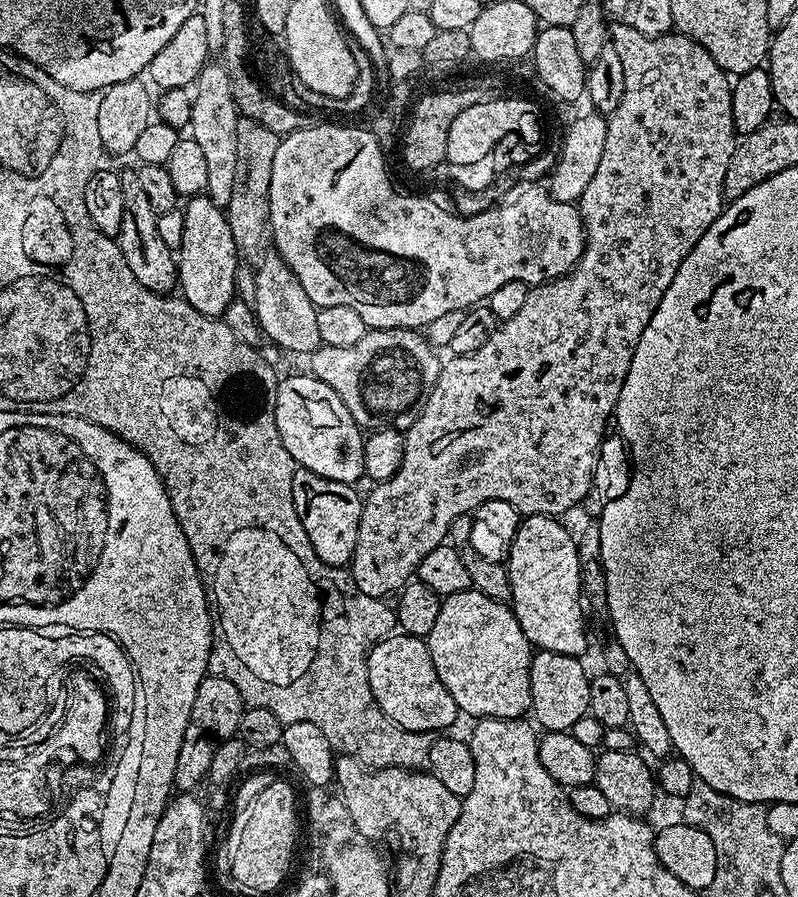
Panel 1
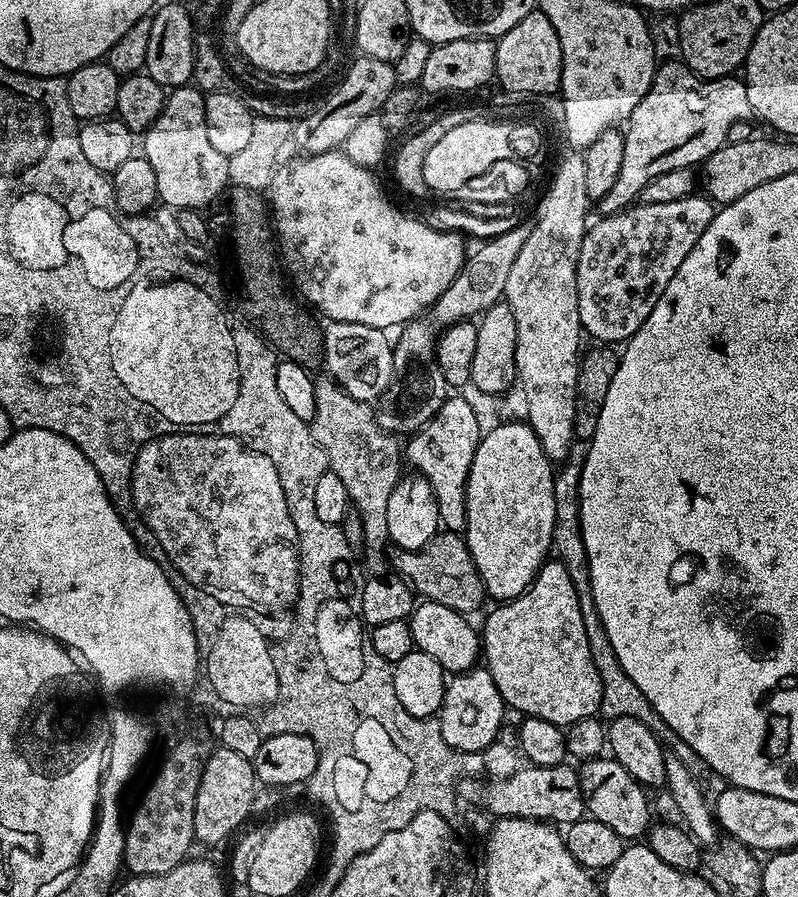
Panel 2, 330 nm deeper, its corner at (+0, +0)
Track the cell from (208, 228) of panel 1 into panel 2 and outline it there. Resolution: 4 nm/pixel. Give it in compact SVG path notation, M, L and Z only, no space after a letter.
M195 86L171 89L160 117L142 136L142 155L150 162L154 179L158 181L159 203L173 210L207 209L219 201L230 184L227 174L229 157L218 154L218 150L210 146L210 137L206 134L204 98L205 93Z

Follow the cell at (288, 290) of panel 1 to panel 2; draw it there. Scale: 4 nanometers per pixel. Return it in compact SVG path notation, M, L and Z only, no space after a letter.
M329 321L324 328L325 371L352 398L371 403L383 397L393 378L393 345L383 329L362 323Z

